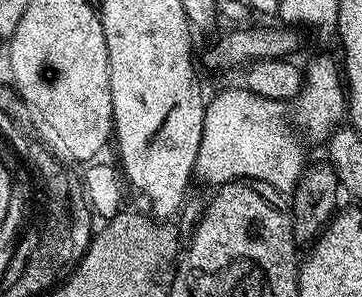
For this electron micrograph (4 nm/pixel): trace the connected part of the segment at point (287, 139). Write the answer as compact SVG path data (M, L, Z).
M244 87L240 89L230 89L218 94L211 102L206 105L205 119L202 120L201 147L198 149L197 159L195 161L195 174L206 179L215 185L231 184L236 180L262 181L265 185L270 185L284 195L291 194L297 188L298 180L302 175L304 163L300 161L300 145L297 139L290 133L280 131L282 125L278 116L274 115L273 109L276 108L273 102L265 99L254 99L253 94Z

